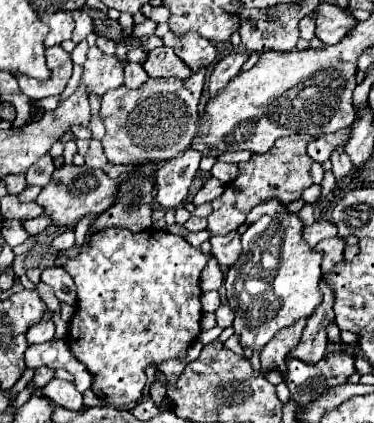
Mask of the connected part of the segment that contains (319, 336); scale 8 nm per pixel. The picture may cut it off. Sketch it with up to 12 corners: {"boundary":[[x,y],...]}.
{"boundary":[[331,288],[307,320],[291,358],[317,364],[327,348],[325,326],[335,320]]}

